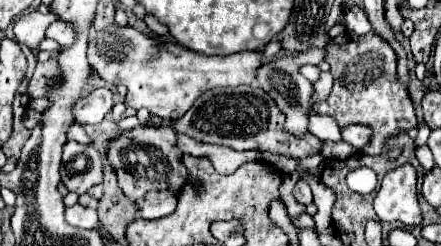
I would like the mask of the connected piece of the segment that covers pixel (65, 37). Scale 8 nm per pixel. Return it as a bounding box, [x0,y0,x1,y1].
[45,21,75,47]

